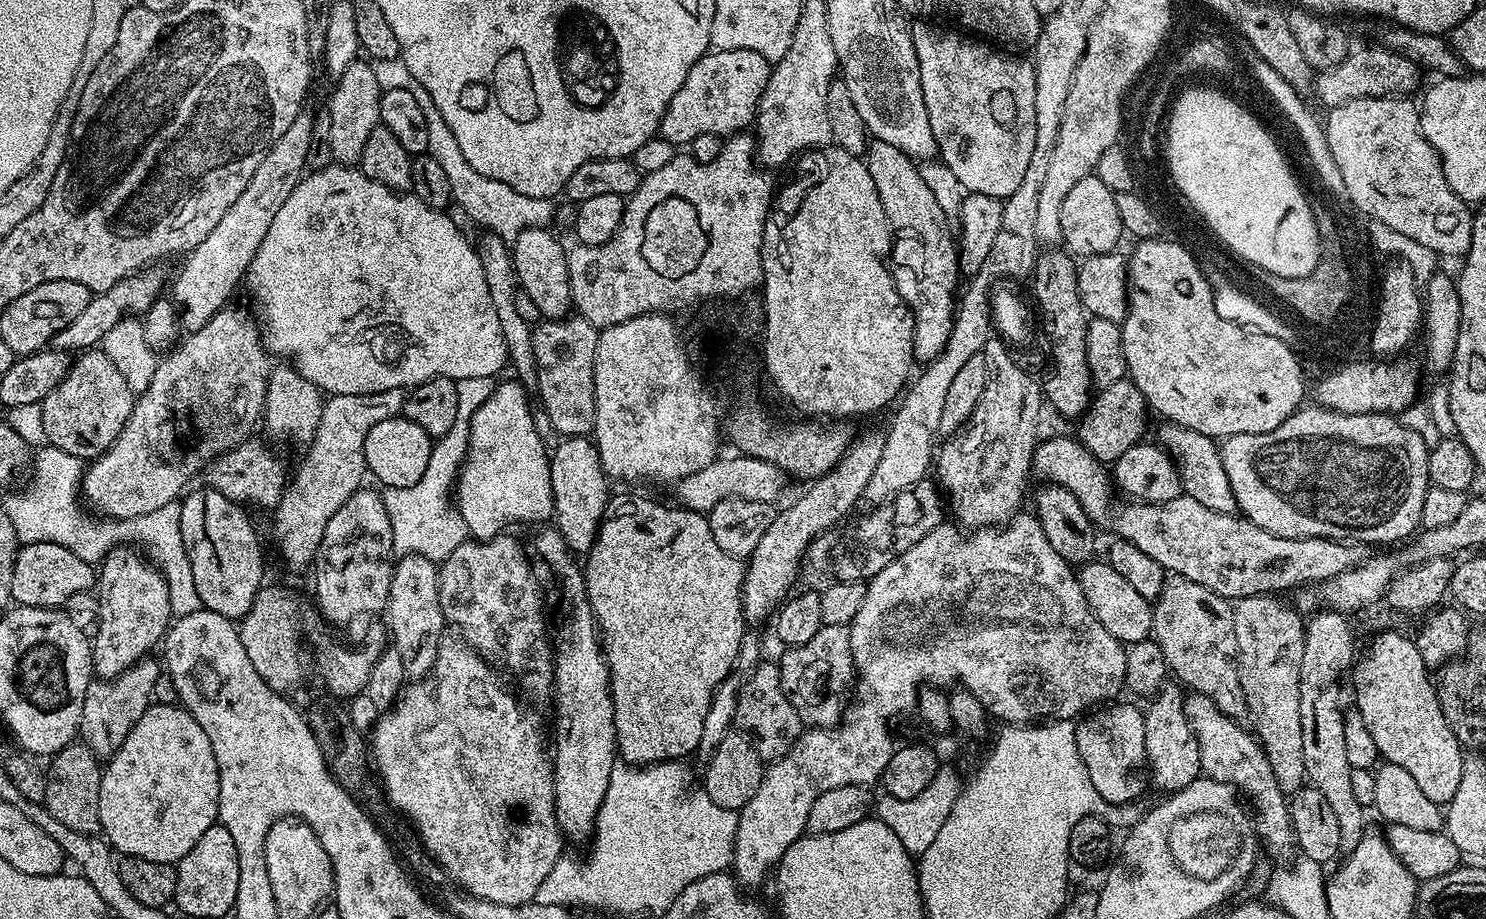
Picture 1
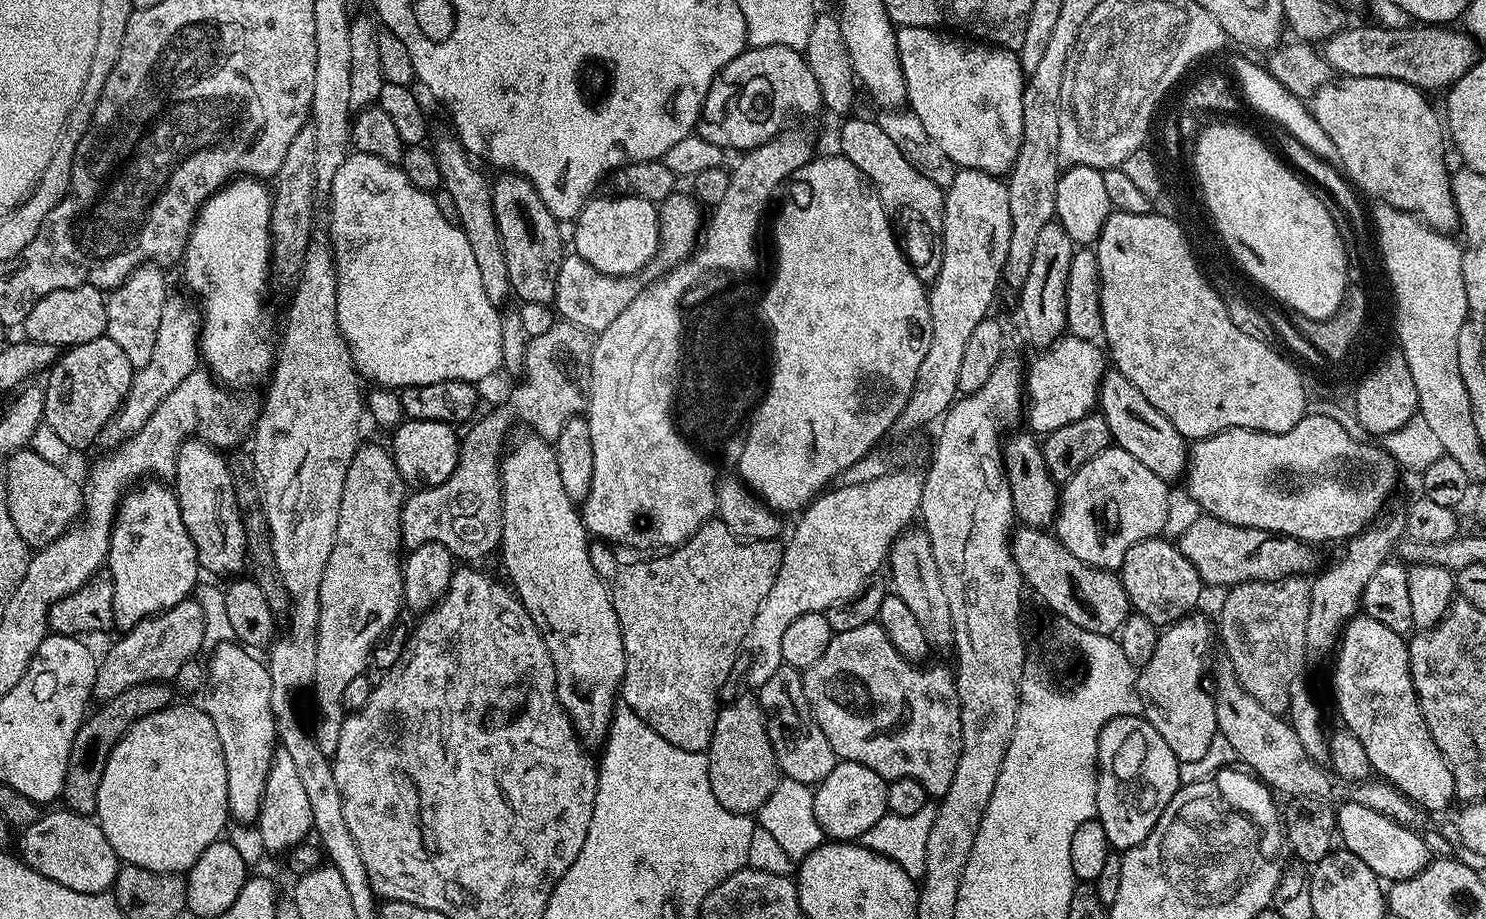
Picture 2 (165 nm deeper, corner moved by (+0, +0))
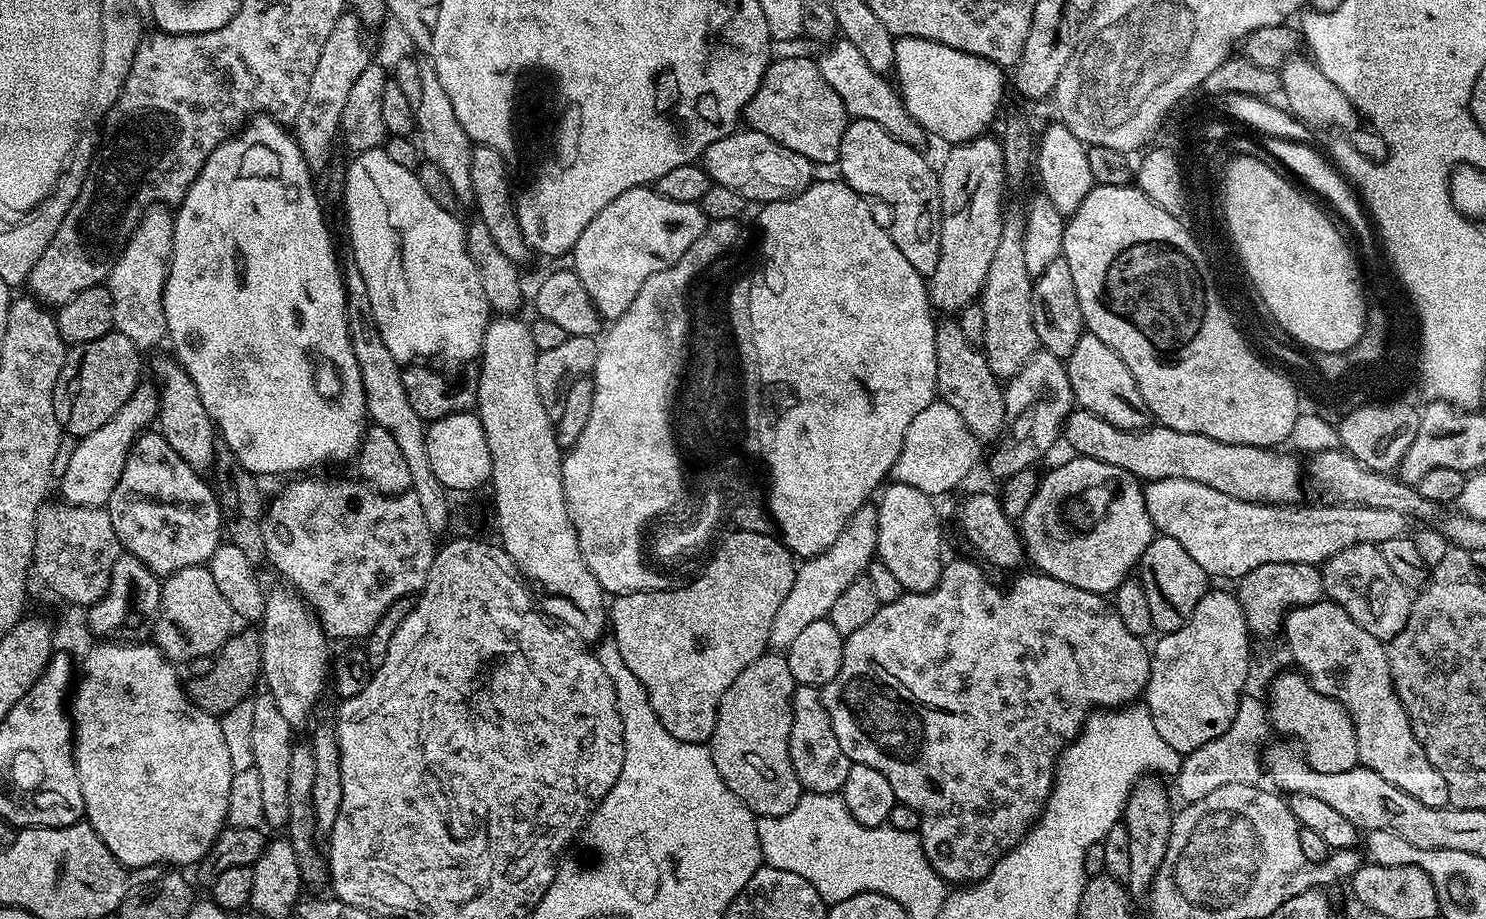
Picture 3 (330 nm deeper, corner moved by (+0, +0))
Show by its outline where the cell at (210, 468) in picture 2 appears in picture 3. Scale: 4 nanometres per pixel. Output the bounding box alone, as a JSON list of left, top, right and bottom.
[152,355,218,470]

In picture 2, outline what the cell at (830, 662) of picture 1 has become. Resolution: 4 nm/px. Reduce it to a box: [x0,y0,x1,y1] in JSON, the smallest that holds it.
[802,622,962,798]

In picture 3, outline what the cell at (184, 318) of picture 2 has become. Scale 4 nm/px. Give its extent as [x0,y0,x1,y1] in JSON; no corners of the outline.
[58,382,160,508]

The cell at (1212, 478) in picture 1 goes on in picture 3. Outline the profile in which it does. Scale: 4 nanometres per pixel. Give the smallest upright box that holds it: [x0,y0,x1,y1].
[1066,334,1154,430]

